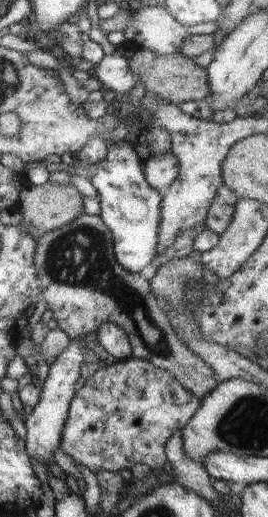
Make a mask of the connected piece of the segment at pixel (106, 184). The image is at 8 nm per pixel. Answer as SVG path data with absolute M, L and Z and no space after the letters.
M131 139L113 143L106 159L96 163L91 182L98 191L100 217L109 228L117 263L131 273L141 273L153 260L159 246L162 195L146 183L146 175Z

